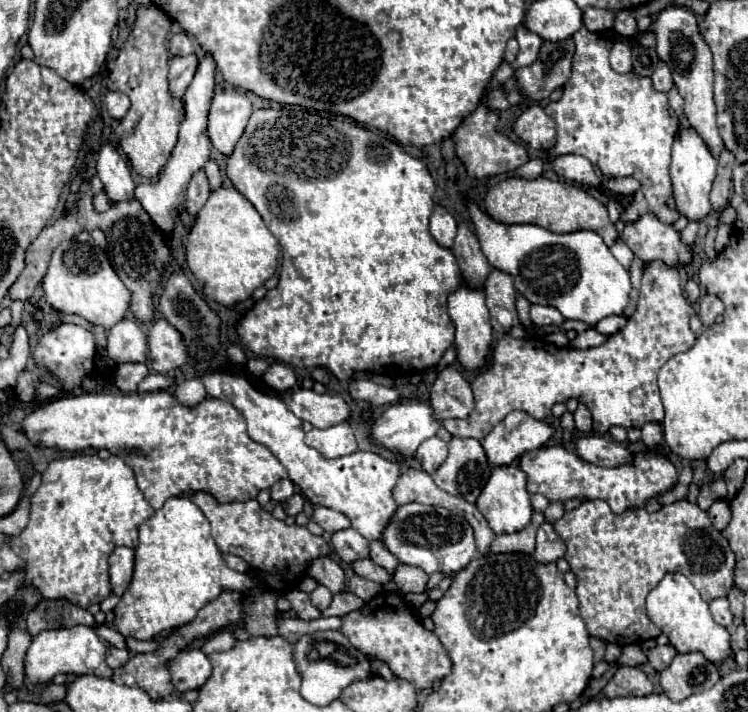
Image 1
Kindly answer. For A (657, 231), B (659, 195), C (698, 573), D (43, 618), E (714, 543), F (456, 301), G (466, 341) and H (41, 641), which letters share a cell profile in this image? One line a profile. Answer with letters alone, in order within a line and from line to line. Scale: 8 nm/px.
A
B
C E
D
F G
H

